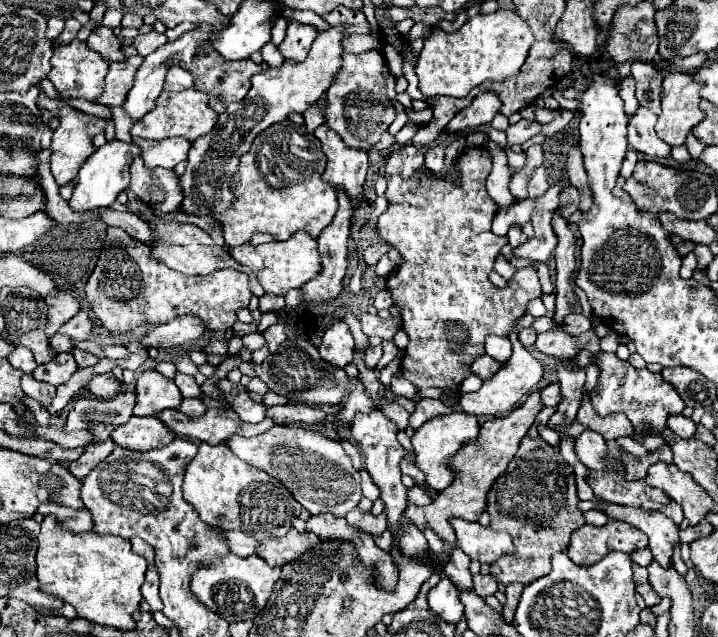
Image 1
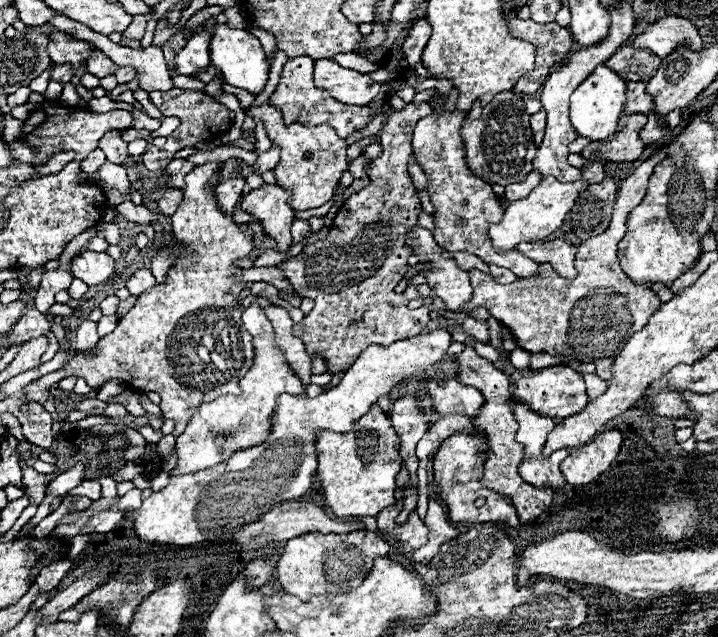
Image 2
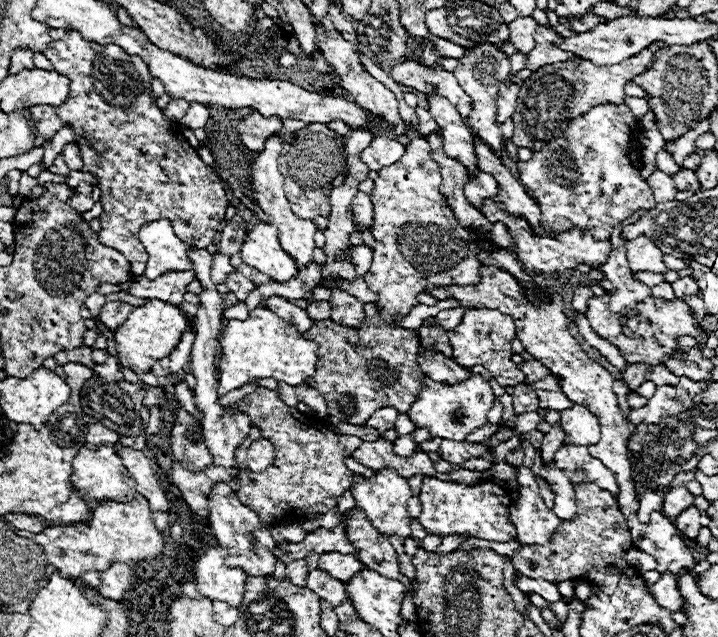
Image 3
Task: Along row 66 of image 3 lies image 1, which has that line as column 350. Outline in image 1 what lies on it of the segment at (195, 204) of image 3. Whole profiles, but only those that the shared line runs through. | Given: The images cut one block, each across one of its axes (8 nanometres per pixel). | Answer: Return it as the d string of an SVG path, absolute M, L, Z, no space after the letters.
M378 50L364 54L344 53L342 56L342 73L337 74L334 84L326 94L324 124L334 130L348 148L370 150L382 136L382 132L394 122L396 110L386 96L386 84L382 76L384 56Z

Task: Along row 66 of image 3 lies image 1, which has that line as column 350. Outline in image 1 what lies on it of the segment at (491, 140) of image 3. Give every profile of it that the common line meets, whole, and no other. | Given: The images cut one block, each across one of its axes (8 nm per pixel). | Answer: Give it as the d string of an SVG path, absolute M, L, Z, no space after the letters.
M276 426L254 438L232 436L226 444L240 460L280 480L312 514L330 512L334 516L346 516L352 508L358 506L362 498L360 474L354 470L352 460L344 452L342 444L326 440L314 430L302 426Z

